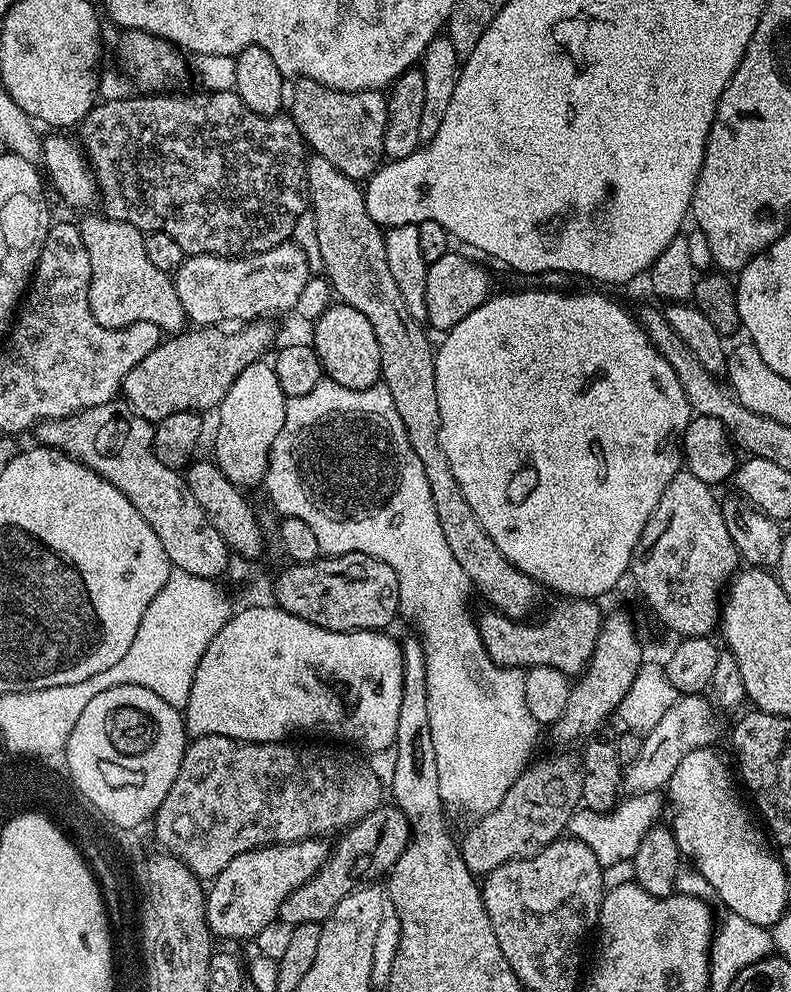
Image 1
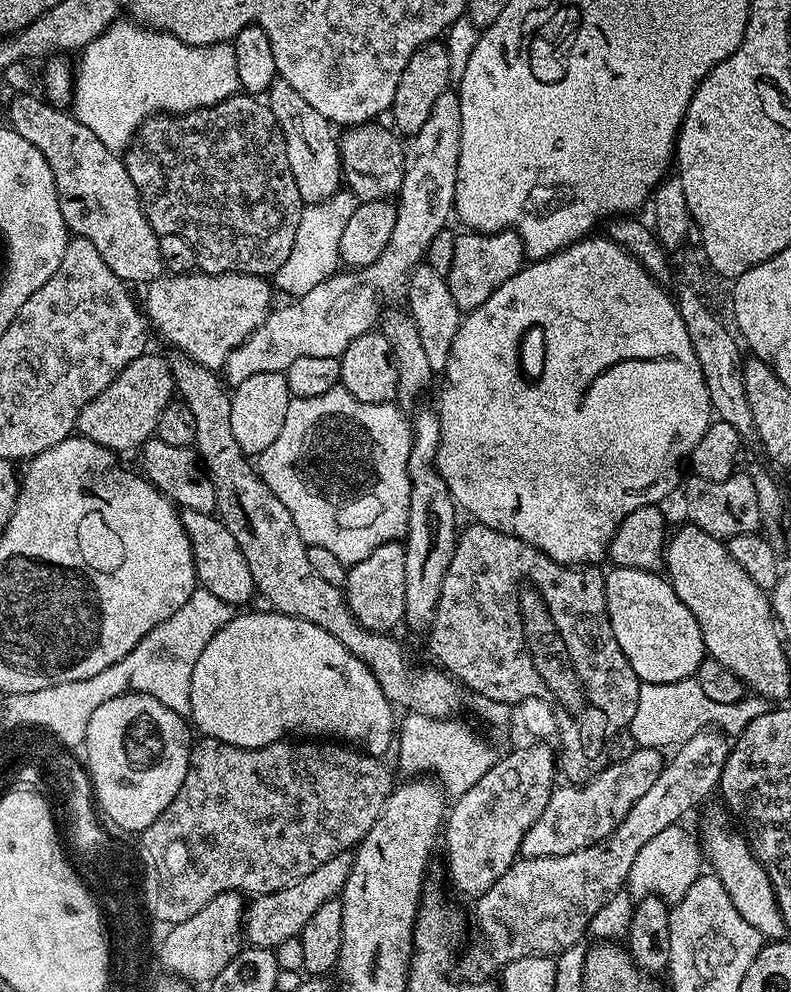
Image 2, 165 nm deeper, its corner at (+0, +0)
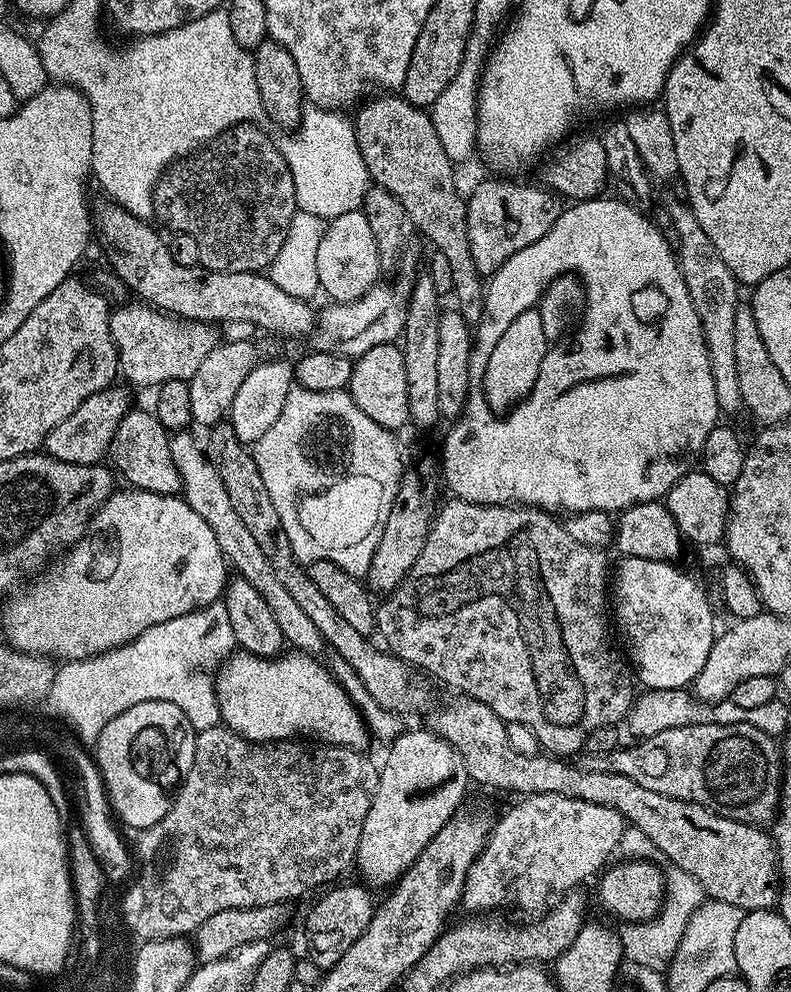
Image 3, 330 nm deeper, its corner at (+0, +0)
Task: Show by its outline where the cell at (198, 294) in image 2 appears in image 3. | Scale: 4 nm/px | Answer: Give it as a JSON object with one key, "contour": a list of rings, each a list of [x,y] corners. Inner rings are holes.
{"contour":[[[143,302],[135,303],[125,303],[120,306],[125,308],[120,308],[117,312],[115,309],[110,315],[110,334],[116,347],[119,375],[125,376],[130,383],[137,384],[140,388],[149,388],[149,390],[155,390],[171,380],[191,380],[194,370],[198,370],[198,362],[202,362],[202,358],[206,358],[206,354],[210,354],[210,350],[217,347],[217,329],[211,324],[203,324],[197,320],[185,322]]]}

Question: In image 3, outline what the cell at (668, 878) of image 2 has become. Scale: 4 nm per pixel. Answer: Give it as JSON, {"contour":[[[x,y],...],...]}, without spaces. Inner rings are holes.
{"contour":[[[675,866],[664,872],[666,903],[660,915],[643,922],[628,922],[623,925],[624,933],[619,933],[619,941],[623,959],[640,968],[649,968],[652,972],[667,973],[668,964],[678,950],[678,942],[682,942],[682,934],[690,922],[690,918],[706,903],[706,893],[702,882],[694,878],[694,874],[686,874],[686,870]]]}

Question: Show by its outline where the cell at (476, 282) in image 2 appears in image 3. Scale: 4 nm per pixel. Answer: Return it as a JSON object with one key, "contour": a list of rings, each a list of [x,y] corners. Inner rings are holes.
{"contour":[[[512,178],[500,179],[504,180],[484,180],[466,196],[470,255],[474,258],[474,266],[485,278],[492,277],[518,250],[534,246],[534,242],[554,226],[562,211],[561,201],[547,187],[515,184],[508,180]]]}

